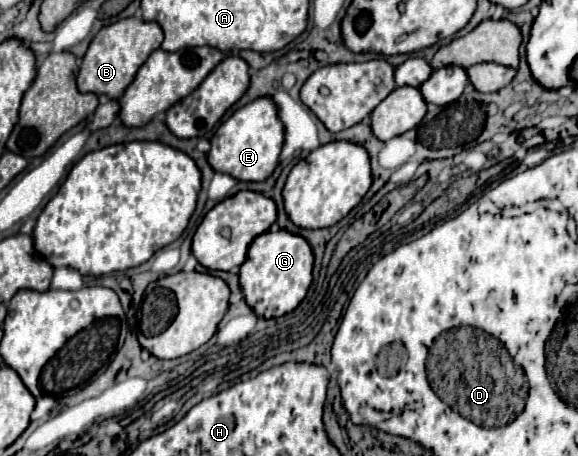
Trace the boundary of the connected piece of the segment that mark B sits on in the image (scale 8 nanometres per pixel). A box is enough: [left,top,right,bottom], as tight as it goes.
[78,18,162,98]

